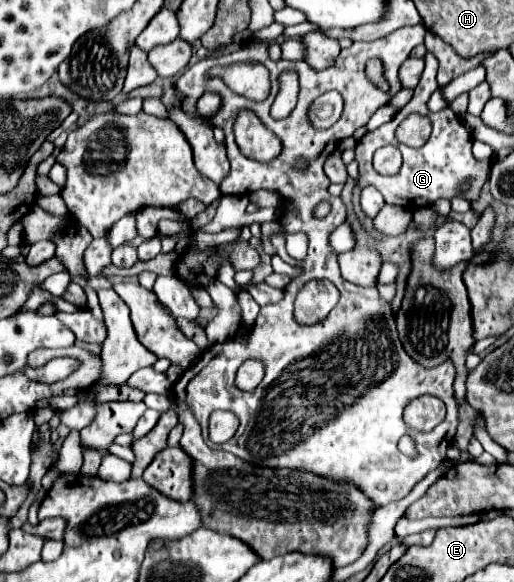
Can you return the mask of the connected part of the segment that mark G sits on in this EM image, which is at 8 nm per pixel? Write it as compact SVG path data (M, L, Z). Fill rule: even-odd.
M427 51L425 55L425 71L421 75L421 81L419 85L415 87L415 93L413 93L413 99L397 111L397 115L381 125L379 129L375 131L369 131L355 147L355 157L359 161L359 177L357 177L357 185L363 189L363 187L369 187L373 185L383 197L385 197L385 203L393 205L393 203L435 203L437 199L441 197L447 197L447 199L453 199L453 197L459 197L469 201L469 203L475 202L479 198L479 191L481 191L481 185L485 183L487 179L487 171L489 171L489 161L475 161L475 157L471 155L471 145L473 145L473 139L471 135L467 133L467 129L461 125L461 121L457 119L457 115L451 111L451 109L443 109L439 113L431 113L427 109L427 99L431 97L431 91L435 91L437 87L437 81L435 81L435 75L437 75L437 57L433 57L433 53ZM411 113L419 113L419 115L425 115L433 121L433 133L429 137L429 141L419 147L419 149L411 149L411 147L405 147L403 143L397 141L395 137L395 129L399 127L399 123L409 117ZM385 145L395 145L401 149L403 153L403 165L399 169L397 175L381 175L373 169L371 165L371 159L373 159L373 153L379 149L379 147L385 147ZM464 182L470 183L470 189L467 191L461 191L460 185Z

